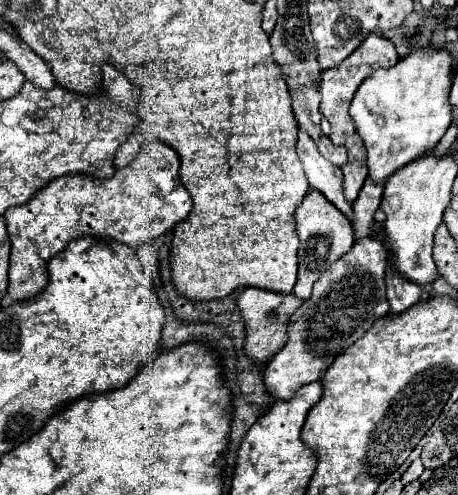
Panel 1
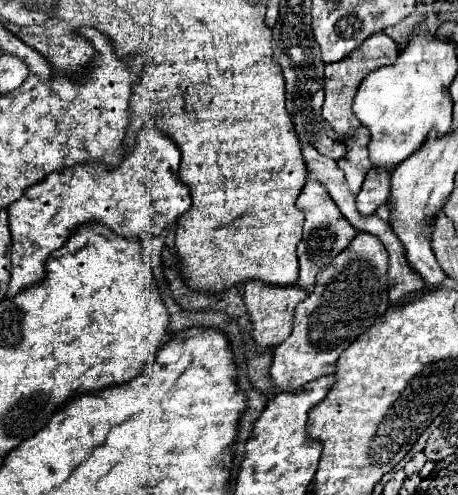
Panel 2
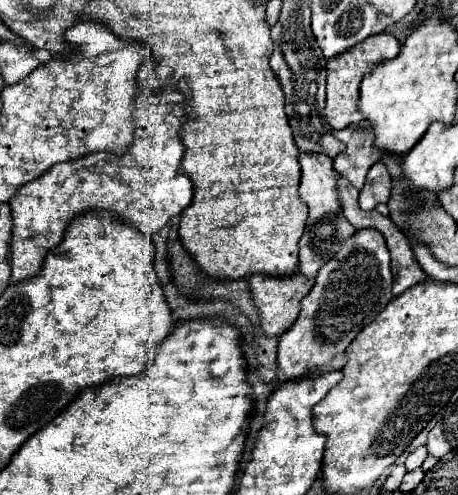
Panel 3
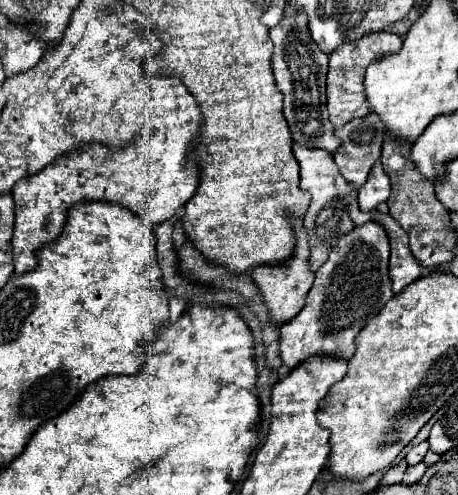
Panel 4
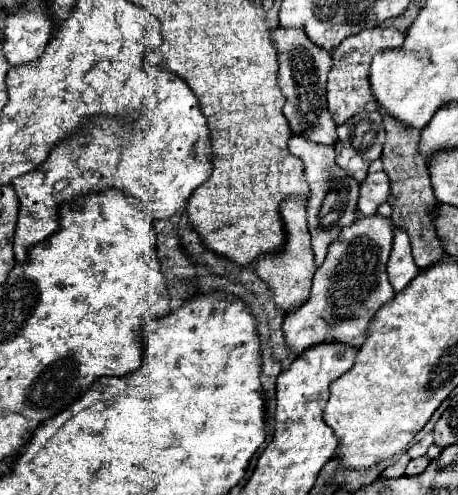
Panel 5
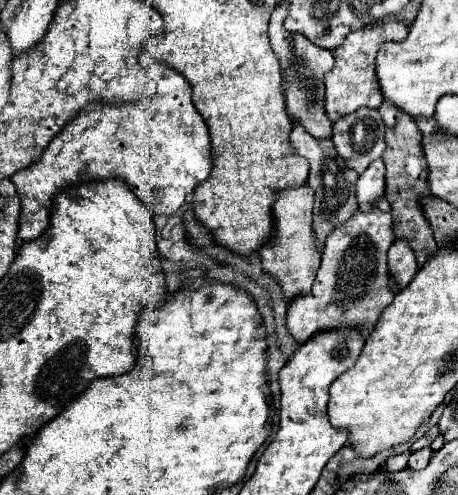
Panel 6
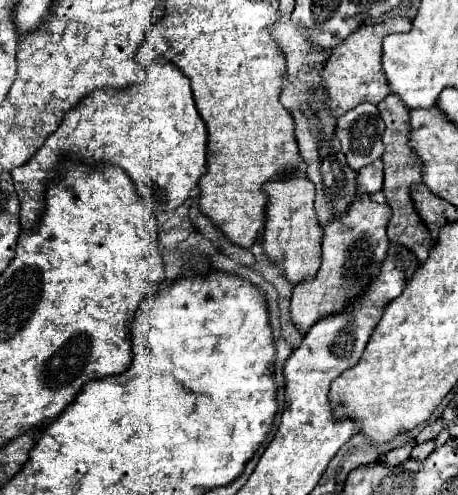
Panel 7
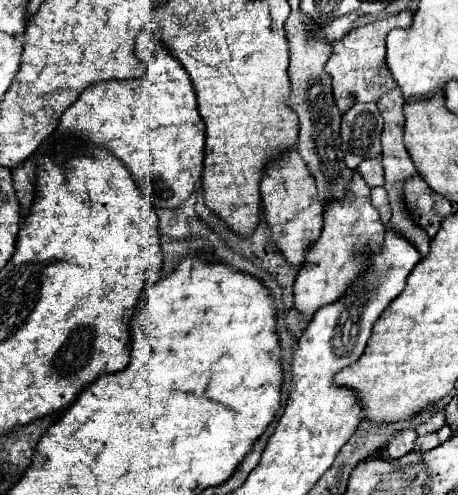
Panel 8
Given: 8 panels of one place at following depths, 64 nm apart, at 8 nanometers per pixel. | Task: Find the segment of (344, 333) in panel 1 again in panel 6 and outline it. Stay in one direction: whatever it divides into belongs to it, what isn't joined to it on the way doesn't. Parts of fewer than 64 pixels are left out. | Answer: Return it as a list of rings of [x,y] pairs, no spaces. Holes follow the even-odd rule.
[[[378,208],[370,212],[356,212],[348,222],[334,228],[334,232],[326,238],[326,248],[322,254],[322,264],[318,268],[312,292],[308,296],[294,298],[288,306],[286,314],[286,328],[292,334],[292,338],[302,346],[312,336],[326,332],[326,330],[340,330],[340,328],[352,328],[368,336],[374,328],[374,324],[380,318],[380,312],[394,300],[394,292],[390,290],[390,274],[386,268],[386,254],[388,248],[394,244],[394,228],[392,228],[392,216],[390,212],[380,212]]]

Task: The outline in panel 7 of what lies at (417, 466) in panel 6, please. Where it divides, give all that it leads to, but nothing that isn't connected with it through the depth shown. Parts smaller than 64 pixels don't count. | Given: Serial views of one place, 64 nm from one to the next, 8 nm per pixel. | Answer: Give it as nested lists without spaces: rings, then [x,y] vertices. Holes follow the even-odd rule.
[[[428,440],[428,442],[424,442],[424,444],[418,444],[418,446],[414,446],[410,458],[416,460],[416,462],[424,462],[434,448],[436,448],[436,446],[434,446],[434,440]]]

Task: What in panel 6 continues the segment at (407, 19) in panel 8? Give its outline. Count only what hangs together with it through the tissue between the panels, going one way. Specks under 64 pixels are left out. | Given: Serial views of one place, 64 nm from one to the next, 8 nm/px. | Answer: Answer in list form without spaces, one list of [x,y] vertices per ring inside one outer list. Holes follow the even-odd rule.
[[[386,22],[372,24],[368,28],[360,28],[350,32],[342,46],[338,46],[334,54],[334,68],[326,74],[326,112],[332,122],[356,112],[362,106],[378,108],[382,104],[382,94],[374,76],[374,58],[384,42],[400,42],[408,36],[408,28],[402,22]]]

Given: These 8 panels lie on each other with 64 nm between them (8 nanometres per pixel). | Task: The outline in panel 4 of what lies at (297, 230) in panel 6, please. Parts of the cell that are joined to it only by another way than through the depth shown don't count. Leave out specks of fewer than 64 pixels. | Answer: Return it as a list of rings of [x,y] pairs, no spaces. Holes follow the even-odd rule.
[[[296,226],[296,232],[298,232],[298,244],[296,244],[294,256],[288,260],[288,264],[280,264],[280,266],[274,266],[274,268],[256,266],[252,270],[252,280],[258,284],[262,300],[268,308],[270,322],[272,322],[272,326],[278,326],[278,328],[282,324],[286,324],[288,318],[296,316],[302,310],[304,298],[314,284],[314,274],[308,270],[308,254],[310,252],[308,252],[308,242],[306,242],[306,230],[302,226]]]

